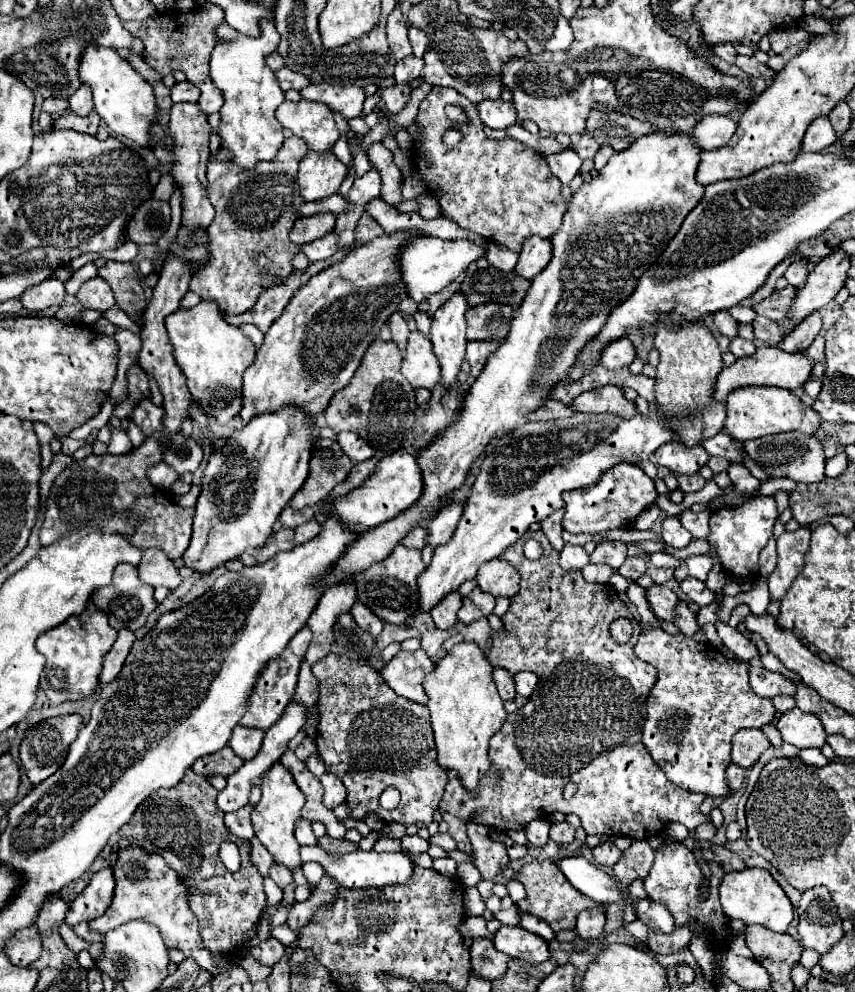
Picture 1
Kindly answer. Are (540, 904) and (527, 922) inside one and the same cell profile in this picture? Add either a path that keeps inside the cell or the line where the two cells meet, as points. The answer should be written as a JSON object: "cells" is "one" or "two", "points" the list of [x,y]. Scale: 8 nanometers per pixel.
{"cells":"two","points":[[527,912],[530,915],[535,915],[536,917],[544,918],[549,924],[551,924],[552,929],[557,934]]}

